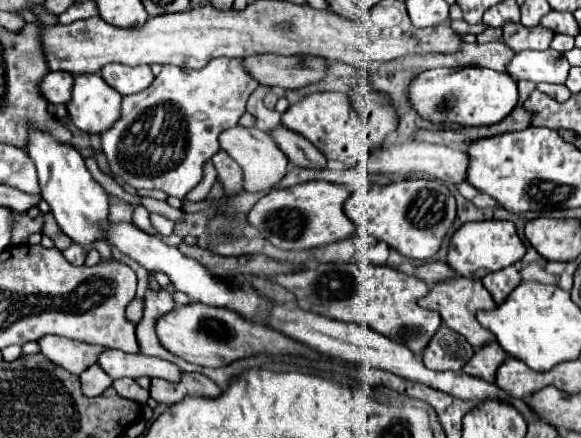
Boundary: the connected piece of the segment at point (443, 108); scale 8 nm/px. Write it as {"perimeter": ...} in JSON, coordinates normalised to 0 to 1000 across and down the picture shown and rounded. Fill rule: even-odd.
{"perimeter":[[[747,155],[719,169],[706,201],[709,247],[733,274],[750,283],[792,283],[792,288],[843,288],[867,274],[892,237],[892,196],[871,164],[840,155]]]}

